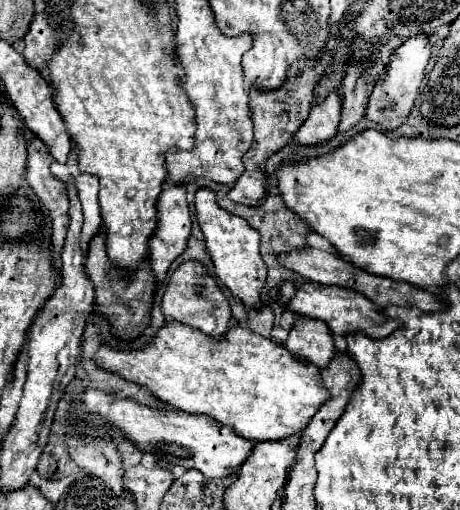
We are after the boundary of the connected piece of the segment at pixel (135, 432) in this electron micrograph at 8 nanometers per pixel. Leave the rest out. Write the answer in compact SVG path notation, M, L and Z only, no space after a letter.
M93 388L85 390L83 404L89 414L99 414L105 420L111 420L115 426L119 426L125 432L125 436L129 436L143 452L155 454L159 460L163 460L165 468L183 466L187 470L199 470L205 478L225 478L235 474L253 450L251 440L235 434L231 426L223 426L217 420L203 414L187 414L175 408L161 412Z

